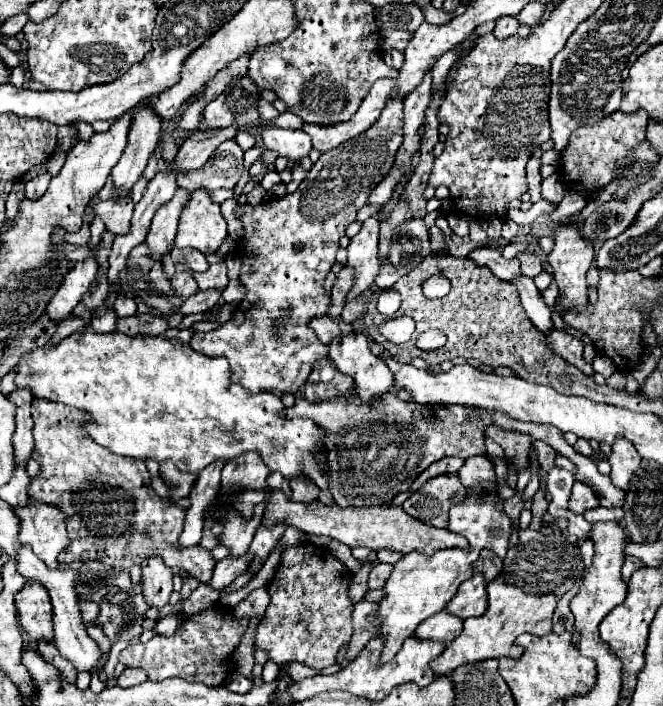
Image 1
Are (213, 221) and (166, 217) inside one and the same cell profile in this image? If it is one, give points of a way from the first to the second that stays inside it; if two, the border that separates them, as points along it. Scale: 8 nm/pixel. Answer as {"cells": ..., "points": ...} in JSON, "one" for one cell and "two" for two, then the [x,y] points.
{"cells":"two","points":[[173,247],[173,242],[175,236],[177,235],[179,220],[182,211],[185,209],[185,206],[188,206],[189,200],[192,198],[192,191]]}

